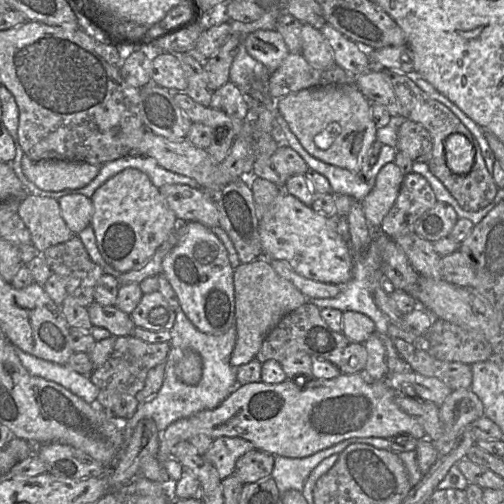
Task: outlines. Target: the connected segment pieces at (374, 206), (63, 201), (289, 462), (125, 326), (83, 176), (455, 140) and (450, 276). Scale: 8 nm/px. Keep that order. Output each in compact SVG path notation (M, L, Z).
M395 161L384 165L376 176L375 185L361 201L365 217L372 229L379 229L385 215L394 205L405 174Z
M67 194L58 200L61 215L74 235L78 235L91 223L93 205L91 199L82 194Z
M348 438L307 457L290 458L280 455L275 456L271 476L279 489L280 498L288 490L302 492L309 474L323 459L333 454L341 453L352 443L358 443L358 439Z
M94 301L87 310L92 325L107 329L115 337L131 335L136 327L131 316L116 306L105 306Z
M24 154L21 167L26 178L39 189L58 192L88 185L101 165L57 159L33 161Z
M453 133L445 140L445 158L449 169L459 175L470 172L475 161L475 148L463 134Z
M461 250L441 258L441 273L449 283L474 289L475 263Z

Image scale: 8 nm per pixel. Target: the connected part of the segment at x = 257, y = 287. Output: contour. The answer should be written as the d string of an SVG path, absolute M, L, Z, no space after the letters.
M258 258L252 262L240 263L233 271L237 338L230 363L234 367L254 359L264 339L278 322L309 301L290 281L276 273L270 260L272 259Z

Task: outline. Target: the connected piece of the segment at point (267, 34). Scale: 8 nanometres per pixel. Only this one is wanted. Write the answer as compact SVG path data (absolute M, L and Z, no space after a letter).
M256 30L246 36L244 44L249 55L262 63L269 72L275 71L290 53L283 37L276 30Z

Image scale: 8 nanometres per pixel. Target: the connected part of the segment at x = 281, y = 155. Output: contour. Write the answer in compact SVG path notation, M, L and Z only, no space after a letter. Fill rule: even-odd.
M279 145L270 157L257 157L252 173L269 180L284 190L287 179L296 174L305 174L308 165L290 146Z

